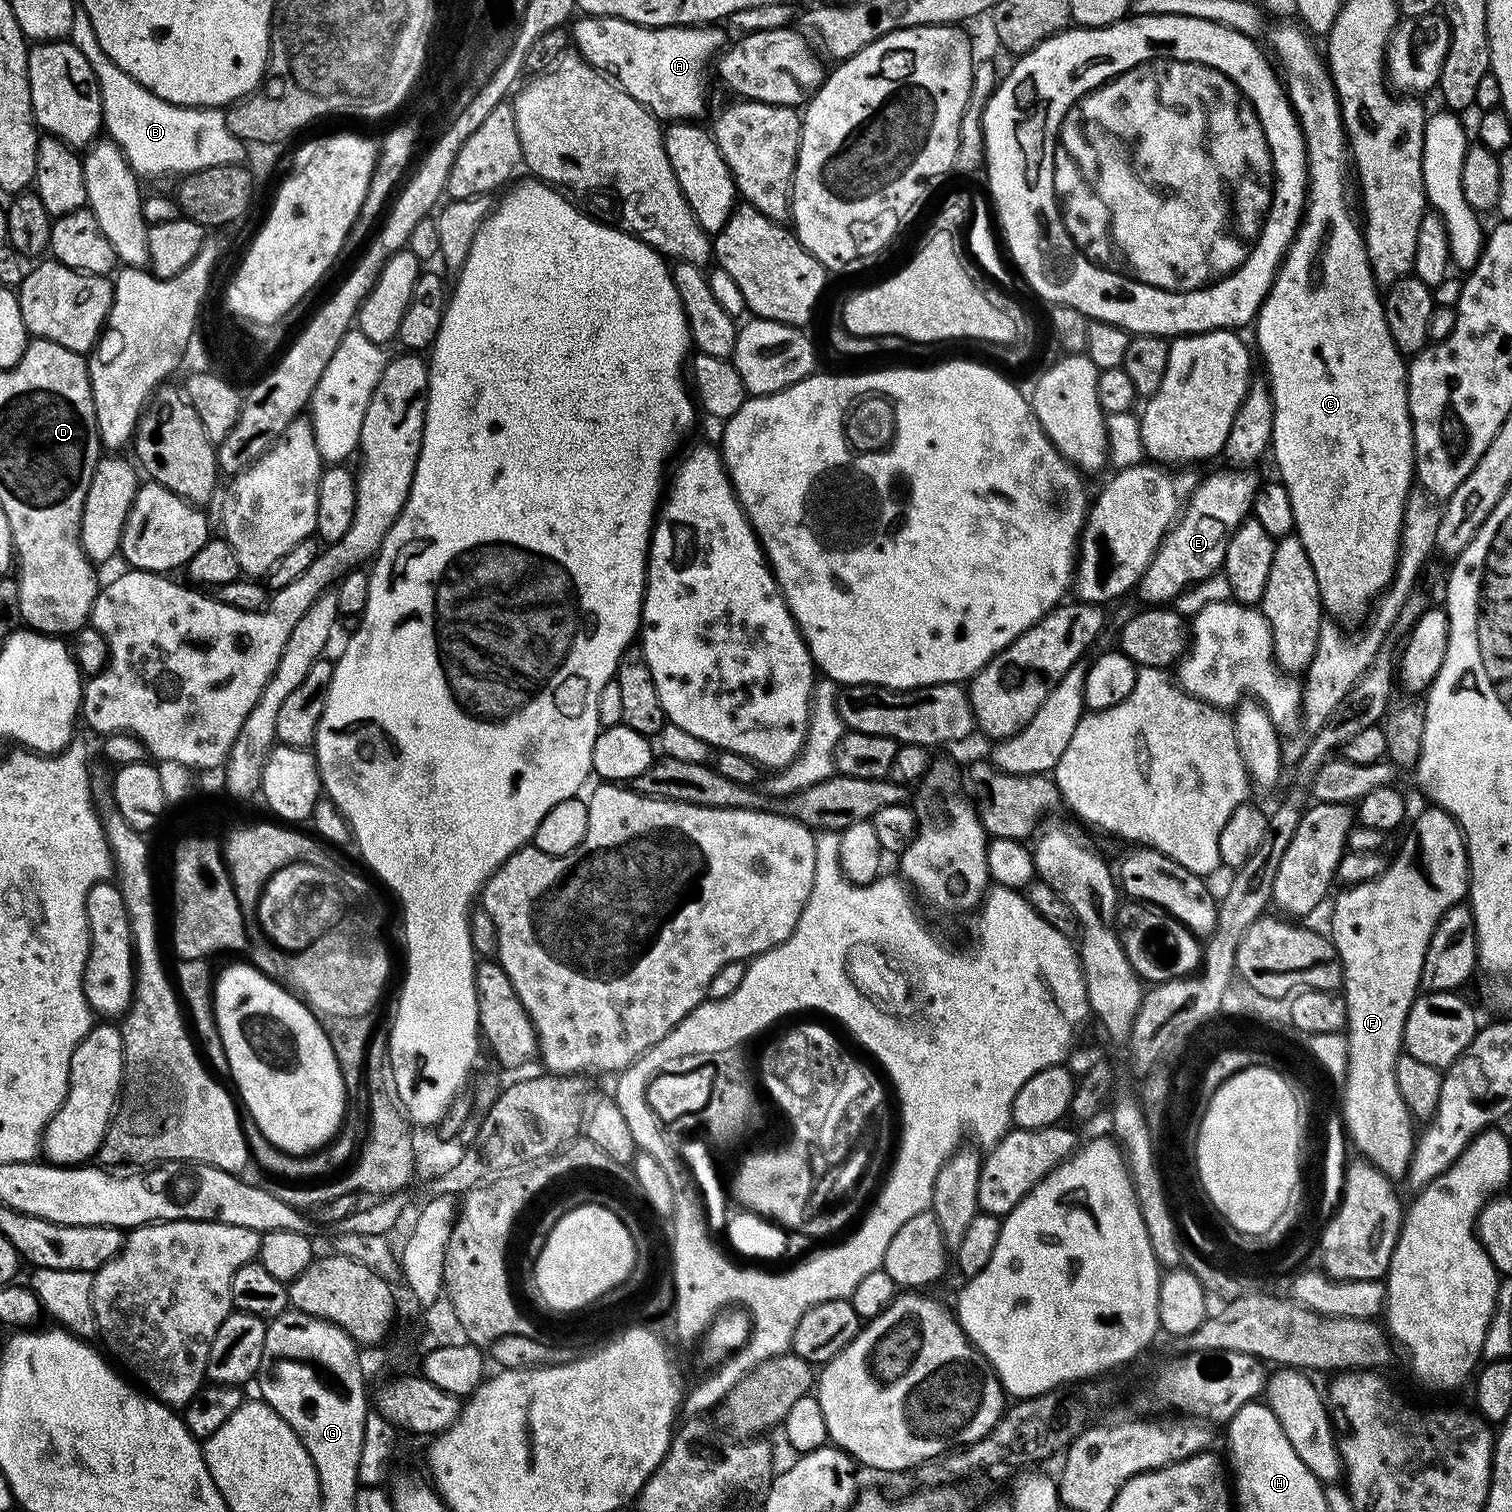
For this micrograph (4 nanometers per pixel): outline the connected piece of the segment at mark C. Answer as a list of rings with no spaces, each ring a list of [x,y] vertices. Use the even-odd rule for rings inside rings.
[[[1284,22],[1272,36],[1272,48],[1280,55],[1279,67],[1288,71],[1286,76],[1286,91],[1296,118],[1300,121],[1300,129],[1304,135],[1304,149],[1308,152],[1308,194],[1306,207],[1296,230],[1292,245],[1276,271],[1276,280],[1268,297],[1262,302],[1260,311],[1254,321],[1256,328],[1256,344],[1260,347],[1260,356],[1264,359],[1264,368],[1269,388],[1272,389],[1272,405],[1274,406],[1274,430],[1272,431],[1271,455],[1276,455],[1276,464],[1280,467],[1279,483],[1286,486],[1286,494],[1290,494],[1290,506],[1294,510],[1294,532],[1300,537],[1302,546],[1306,546],[1306,555],[1310,558],[1310,566],[1314,566],[1314,578],[1318,578],[1320,603],[1325,613],[1337,621],[1360,620],[1369,615],[1374,601],[1391,585],[1392,575],[1396,573],[1396,561],[1400,559],[1400,531],[1404,525],[1404,507],[1408,501],[1408,493],[1413,491],[1416,474],[1416,451],[1414,450],[1414,434],[1412,419],[1408,409],[1408,364],[1405,357],[1394,346],[1394,338],[1390,338],[1390,330],[1386,326],[1384,301],[1381,289],[1376,287],[1376,280],[1370,270],[1368,255],[1364,249],[1364,233],[1358,223],[1358,216],[1352,213],[1348,205],[1348,172],[1350,176],[1350,152],[1344,134],[1344,123],[1340,117],[1340,100],[1332,85],[1332,75],[1328,72],[1325,57],[1316,53],[1312,45],[1313,37],[1303,27],[1295,28],[1292,22]]]

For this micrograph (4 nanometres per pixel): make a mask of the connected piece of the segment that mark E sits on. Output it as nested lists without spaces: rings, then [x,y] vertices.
[[[1224,466],[1221,472],[1212,472],[1201,479],[1187,497],[1175,524],[1164,535],[1150,566],[1142,574],[1138,593],[1148,606],[1164,606],[1200,580],[1219,573],[1224,566],[1228,538],[1233,528],[1249,519],[1256,490],[1262,483],[1244,466]]]

